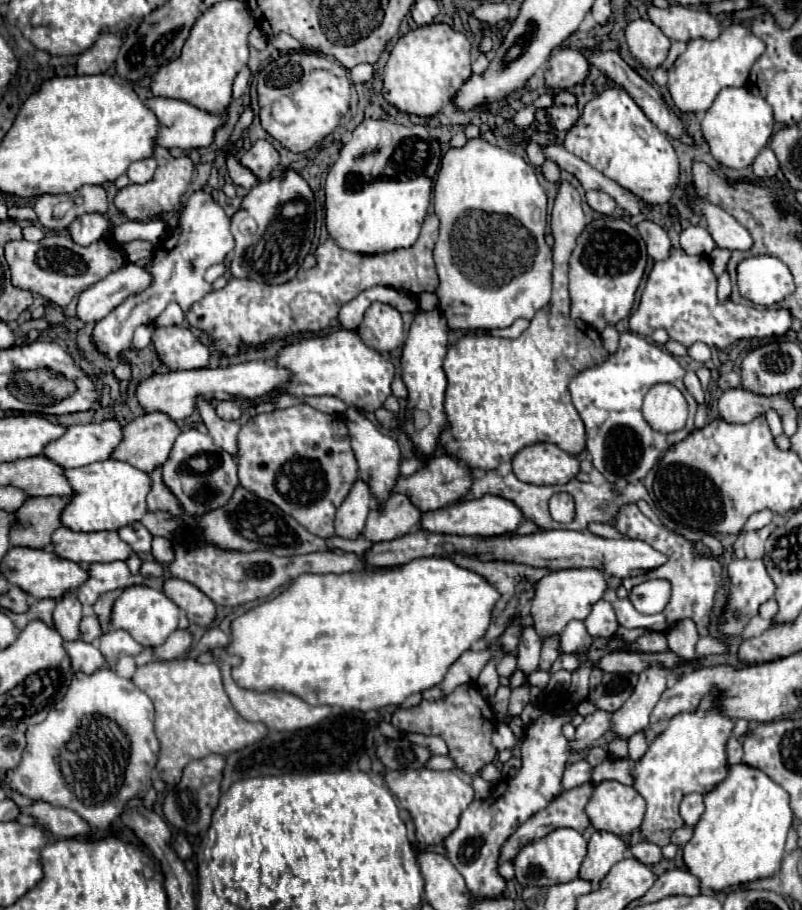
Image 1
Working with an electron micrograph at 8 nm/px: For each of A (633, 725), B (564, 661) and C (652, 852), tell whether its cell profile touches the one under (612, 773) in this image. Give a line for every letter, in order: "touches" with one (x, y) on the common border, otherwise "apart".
A: apart
B: apart
C: apart

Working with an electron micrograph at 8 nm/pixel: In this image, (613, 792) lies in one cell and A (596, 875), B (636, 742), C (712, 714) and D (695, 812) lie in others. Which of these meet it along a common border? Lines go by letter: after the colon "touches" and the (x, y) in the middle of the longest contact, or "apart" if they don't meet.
A: touches (610, 832)
B: apart
C: touches (645, 804)
D: apart

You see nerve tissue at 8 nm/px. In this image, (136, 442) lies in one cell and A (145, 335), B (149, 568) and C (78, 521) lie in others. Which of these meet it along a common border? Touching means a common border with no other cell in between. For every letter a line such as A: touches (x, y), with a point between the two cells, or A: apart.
A: apart
B: apart
C: touches (131, 464)

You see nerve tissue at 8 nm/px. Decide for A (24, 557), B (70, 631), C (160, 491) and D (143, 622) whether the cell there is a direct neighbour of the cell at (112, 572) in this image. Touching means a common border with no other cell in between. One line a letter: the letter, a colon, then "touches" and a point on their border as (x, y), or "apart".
A: touches (86, 580)
B: touches (78, 599)
C: apart
D: touches (135, 584)

